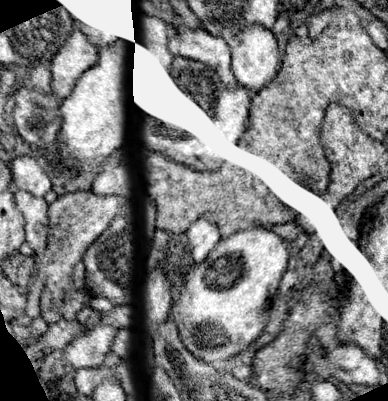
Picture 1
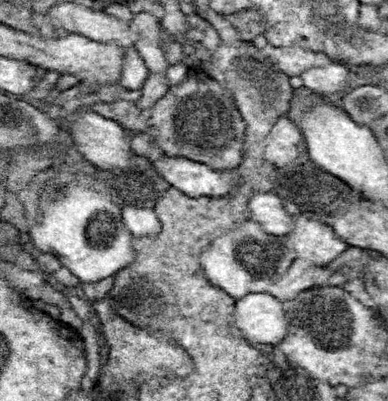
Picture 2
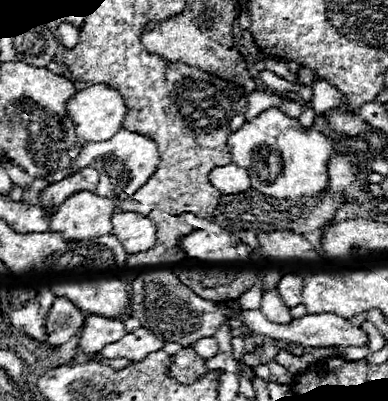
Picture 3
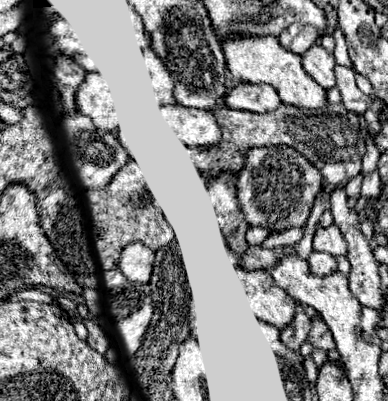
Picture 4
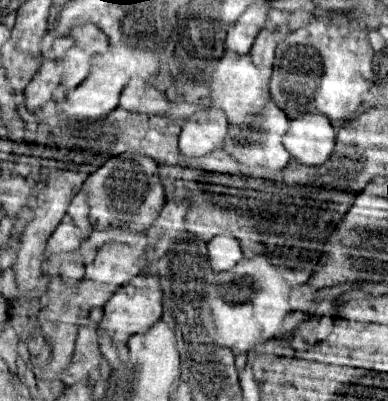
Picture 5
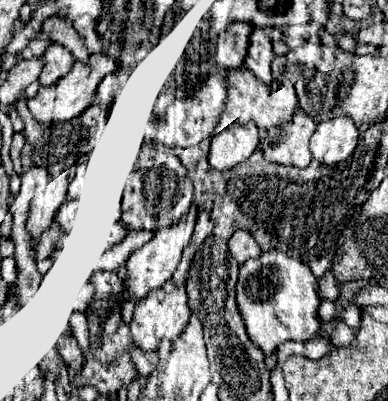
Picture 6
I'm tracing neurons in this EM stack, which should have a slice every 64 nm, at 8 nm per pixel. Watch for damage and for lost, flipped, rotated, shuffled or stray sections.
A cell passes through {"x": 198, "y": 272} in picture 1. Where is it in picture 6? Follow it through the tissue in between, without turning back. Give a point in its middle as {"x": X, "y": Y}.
{"x": 278, "y": 296}

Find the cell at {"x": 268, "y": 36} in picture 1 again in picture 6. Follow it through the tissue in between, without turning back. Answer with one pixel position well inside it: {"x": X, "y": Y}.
{"x": 333, "y": 142}

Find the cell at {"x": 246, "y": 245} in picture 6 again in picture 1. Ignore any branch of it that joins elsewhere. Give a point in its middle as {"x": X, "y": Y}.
{"x": 203, "y": 238}

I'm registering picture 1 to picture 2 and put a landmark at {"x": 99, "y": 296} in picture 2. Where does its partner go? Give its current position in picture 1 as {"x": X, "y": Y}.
{"x": 301, "y": 230}

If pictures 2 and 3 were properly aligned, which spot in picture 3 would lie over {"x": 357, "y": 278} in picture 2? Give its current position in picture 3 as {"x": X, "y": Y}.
{"x": 31, "y": 198}

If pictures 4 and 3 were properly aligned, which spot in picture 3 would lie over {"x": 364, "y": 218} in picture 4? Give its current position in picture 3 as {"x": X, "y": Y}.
{"x": 253, "y": 341}

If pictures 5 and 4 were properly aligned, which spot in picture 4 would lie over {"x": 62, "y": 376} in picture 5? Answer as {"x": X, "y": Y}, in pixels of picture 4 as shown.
{"x": 349, "y": 364}

